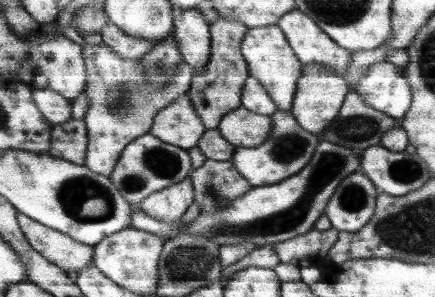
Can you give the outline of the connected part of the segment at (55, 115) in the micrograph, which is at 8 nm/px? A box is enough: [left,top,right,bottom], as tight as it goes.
[30,85,73,126]

